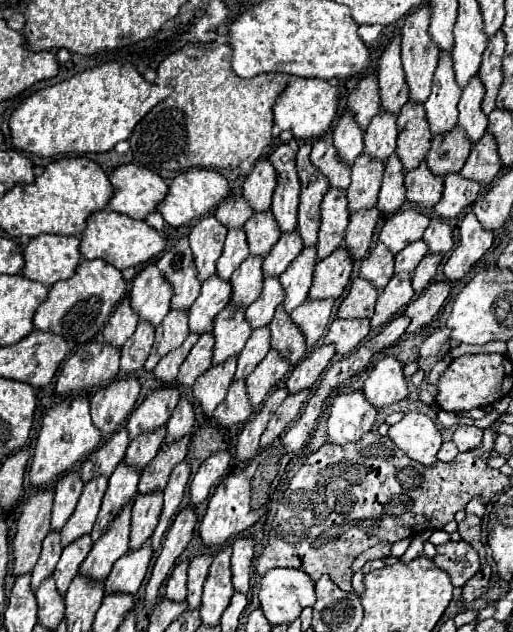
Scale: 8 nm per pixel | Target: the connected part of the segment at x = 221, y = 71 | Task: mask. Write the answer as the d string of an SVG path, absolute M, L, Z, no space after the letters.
M188 43L176 53L168 55L158 65L156 85L170 85L174 91L168 99L158 103L132 131L128 143L134 163L150 171L186 171L192 167L234 169L242 161L256 163L264 147L272 143L272 105L286 89L288 75L258 75L254 79L240 79L230 67L232 53L226 43Z

